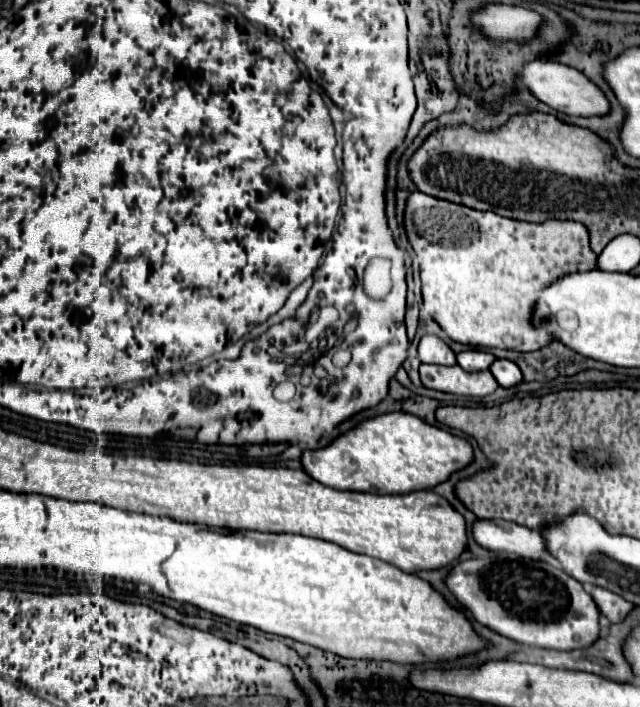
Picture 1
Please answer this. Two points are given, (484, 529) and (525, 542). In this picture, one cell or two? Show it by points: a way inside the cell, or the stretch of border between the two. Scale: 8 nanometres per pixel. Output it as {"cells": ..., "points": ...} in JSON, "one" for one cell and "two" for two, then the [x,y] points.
{"cells":"one","points":[[505,537]]}

